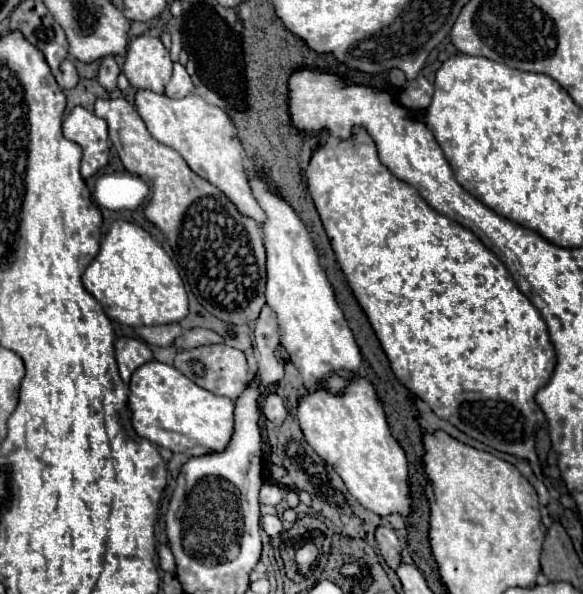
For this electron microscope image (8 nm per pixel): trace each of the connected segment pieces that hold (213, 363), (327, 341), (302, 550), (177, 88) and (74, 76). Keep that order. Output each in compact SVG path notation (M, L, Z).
M212 344L212 346L198 346L192 350L182 350L174 358L174 366L200 388L218 396L226 396L230 400L236 400L248 384L248 364L246 364L244 354L226 344Z
M252 174L248 182L256 200L266 212L266 222L260 226L264 234L268 270L266 304L278 316L280 342L290 352L290 360L296 364L300 376L304 378L304 386L314 390L318 382L336 368L358 372L362 362L360 350L334 298L334 290L318 264L318 254L306 226L286 202L286 198L270 186L266 174Z
M304 542L298 550L296 550L296 566L300 574L306 574L312 570L312 566L318 560L318 548L314 546L314 542Z
M174 62L174 74L172 74L172 80L168 82L164 94L170 98L184 98L192 92L192 88L194 88L194 84L192 84L192 78L186 72L186 68L180 62Z
M64 60L60 64L60 72L56 74L56 82L60 84L62 90L74 88L78 84L78 72L76 72L76 68L74 68L74 64L70 60Z

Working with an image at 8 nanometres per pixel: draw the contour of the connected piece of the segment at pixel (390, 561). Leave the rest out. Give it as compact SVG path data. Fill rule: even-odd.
M380 526L376 530L376 542L378 542L378 548L380 548L380 556L386 560L386 564L392 570L398 570L398 566L402 564L402 558L400 558L402 544L400 544L398 536L394 534L394 530L388 528L388 526Z

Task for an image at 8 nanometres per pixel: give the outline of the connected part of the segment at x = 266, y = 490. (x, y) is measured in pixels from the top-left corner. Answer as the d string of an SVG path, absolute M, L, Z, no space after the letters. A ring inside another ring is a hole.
M264 484L264 486L260 488L260 502L264 502L264 504L276 506L282 498L284 498L284 492L282 492L282 488L276 486L276 484Z

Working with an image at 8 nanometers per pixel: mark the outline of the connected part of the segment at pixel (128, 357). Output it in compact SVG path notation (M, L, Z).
M126 336L116 340L116 362L120 368L120 376L126 384L130 380L132 372L148 360L152 360L152 352L146 342L142 342L138 338L126 338Z

